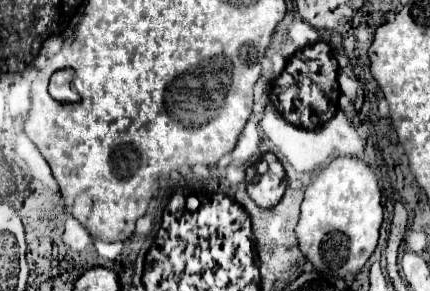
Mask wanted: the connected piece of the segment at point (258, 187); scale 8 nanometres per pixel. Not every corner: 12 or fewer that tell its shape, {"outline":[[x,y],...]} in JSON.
{"outline":[[272,152],[266,178],[248,178],[248,194],[260,208],[274,208],[284,194],[286,172]]}

